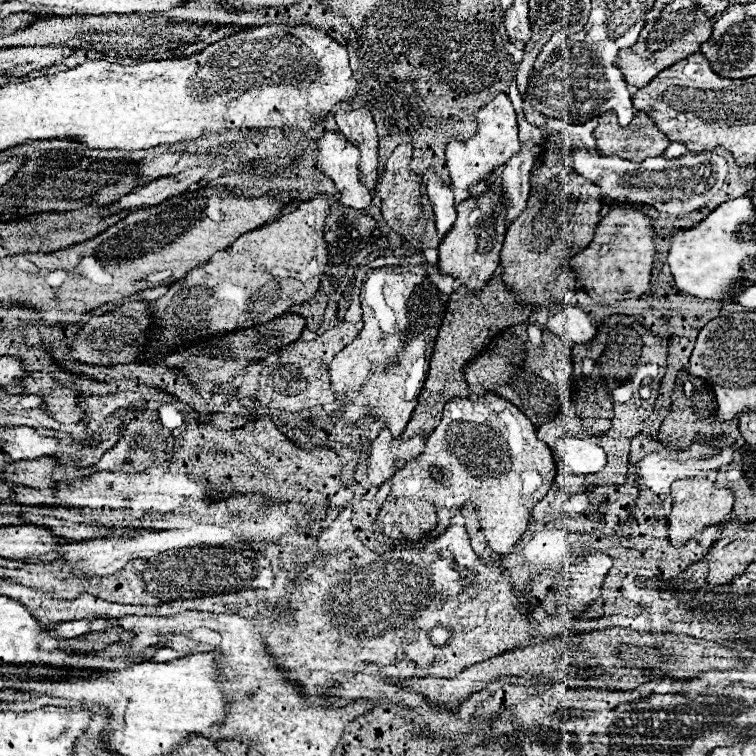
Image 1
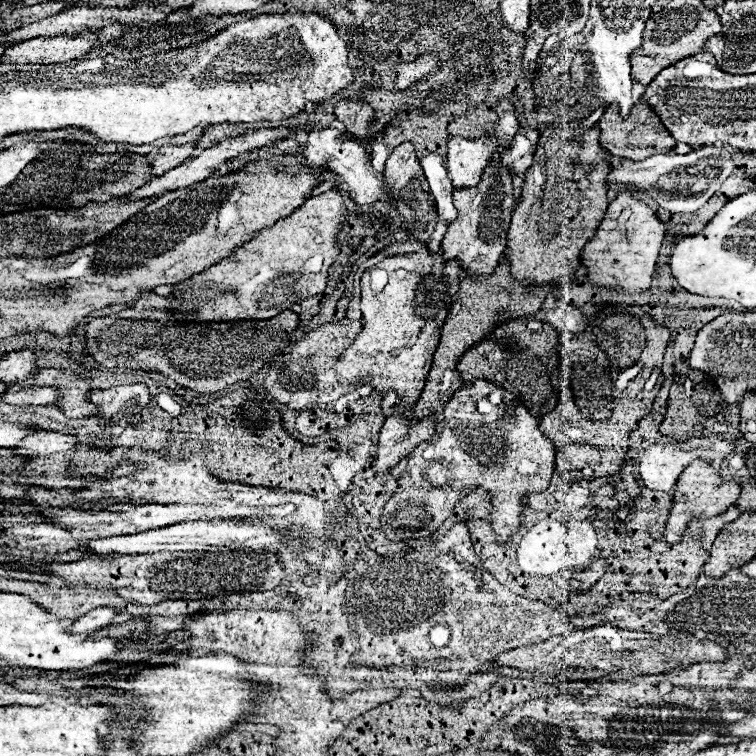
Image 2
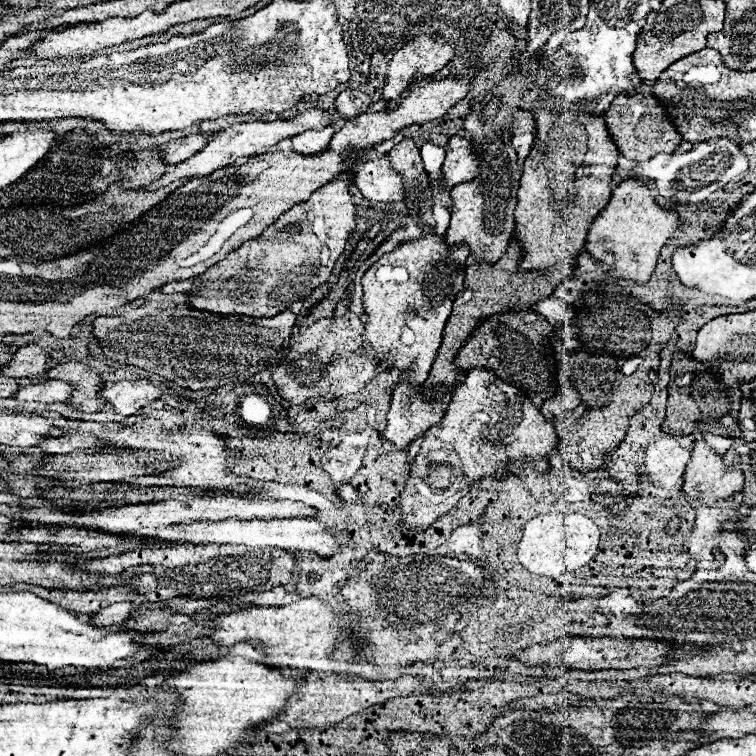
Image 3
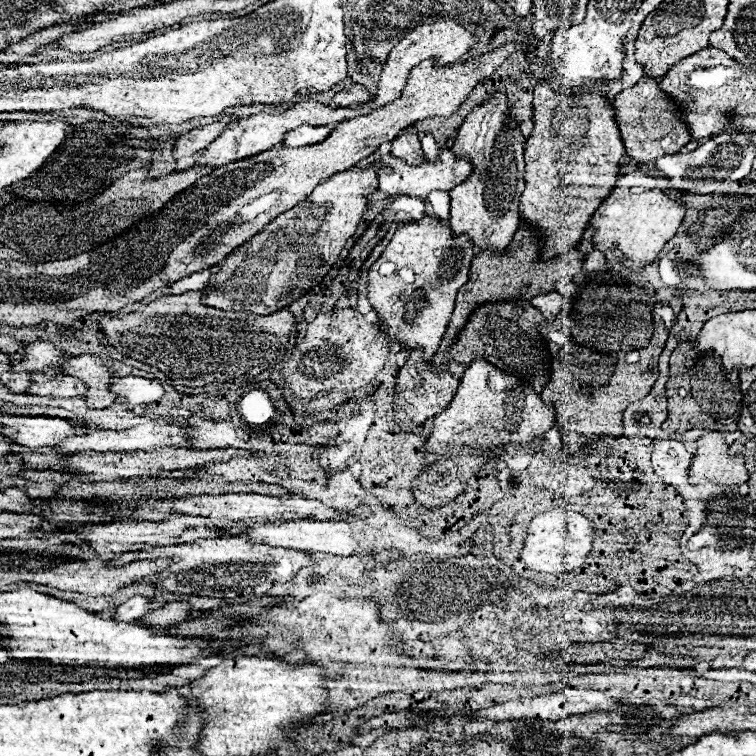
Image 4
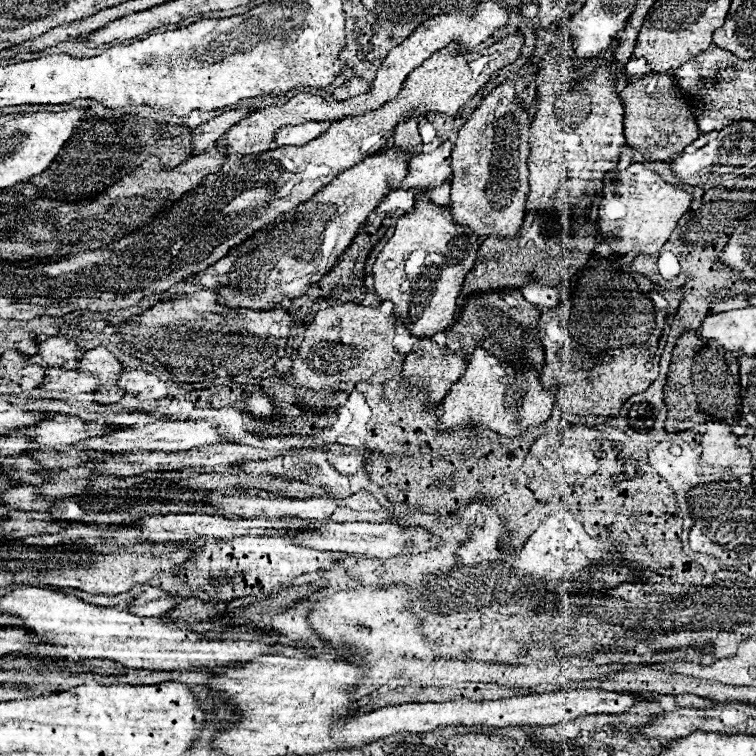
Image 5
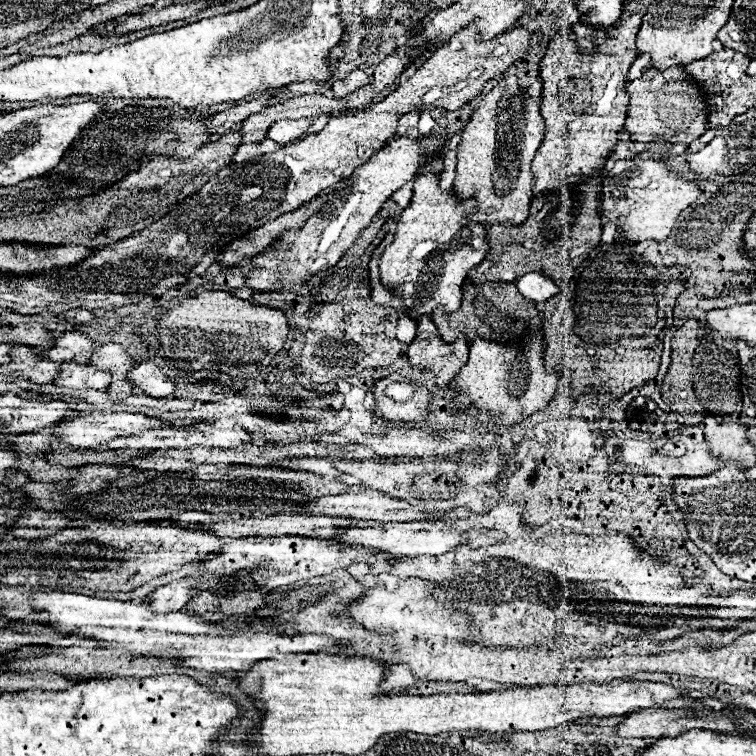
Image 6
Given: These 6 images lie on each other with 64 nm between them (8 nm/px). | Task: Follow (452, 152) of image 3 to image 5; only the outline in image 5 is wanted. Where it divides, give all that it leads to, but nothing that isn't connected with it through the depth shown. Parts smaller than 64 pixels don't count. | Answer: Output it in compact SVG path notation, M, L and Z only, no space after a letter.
M450 142L440 144L436 150L428 154L418 154L412 158L408 166L408 176L398 184L398 188L412 188L414 192L418 188L436 188L444 180L452 178L450 170Z

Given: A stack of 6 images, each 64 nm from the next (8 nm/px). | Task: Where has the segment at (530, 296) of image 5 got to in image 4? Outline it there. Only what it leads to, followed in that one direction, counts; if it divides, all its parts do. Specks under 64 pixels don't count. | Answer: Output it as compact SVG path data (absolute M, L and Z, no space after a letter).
M556 290L536 294L536 296L530 298L530 302L532 302L532 306L536 306L542 314L546 314L550 318L556 318L562 312L562 306L564 306L564 298Z

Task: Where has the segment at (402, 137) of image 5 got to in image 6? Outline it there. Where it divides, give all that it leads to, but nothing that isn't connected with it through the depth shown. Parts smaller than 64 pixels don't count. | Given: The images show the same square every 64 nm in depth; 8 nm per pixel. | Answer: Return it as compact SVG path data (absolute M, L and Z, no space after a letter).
M412 110L412 112L406 112L402 114L402 118L398 120L398 130L396 130L396 136L412 136L416 138L418 136L418 116L420 112L418 110Z

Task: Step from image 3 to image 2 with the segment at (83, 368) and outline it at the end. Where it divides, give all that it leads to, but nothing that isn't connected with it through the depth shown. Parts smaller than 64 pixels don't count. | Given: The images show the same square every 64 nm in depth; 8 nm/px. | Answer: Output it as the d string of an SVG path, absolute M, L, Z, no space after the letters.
M42 368L34 376L34 386L58 386L64 396L58 398L56 406L64 410L68 418L86 418L96 414L96 406L90 404L90 380L80 378L68 370Z

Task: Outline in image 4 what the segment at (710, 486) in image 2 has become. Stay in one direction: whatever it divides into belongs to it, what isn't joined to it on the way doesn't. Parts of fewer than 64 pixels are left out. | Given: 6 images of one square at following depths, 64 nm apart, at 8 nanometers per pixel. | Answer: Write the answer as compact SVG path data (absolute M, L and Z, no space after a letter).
M709 431L697 441L697 451L690 466L689 482L693 485L712 482L724 491L739 486L749 478L744 457L730 454L724 433Z

